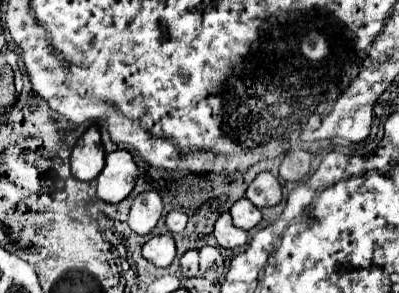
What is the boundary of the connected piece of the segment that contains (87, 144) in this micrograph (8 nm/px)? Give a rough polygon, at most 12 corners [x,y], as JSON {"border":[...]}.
{"border":[[90,126],[76,142],[70,164],[78,180],[104,168],[100,132]]}

